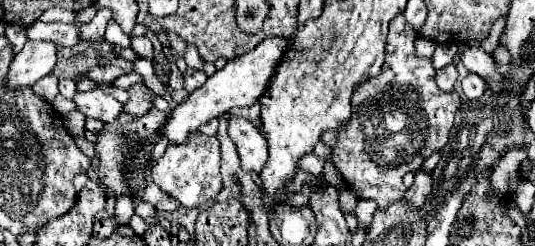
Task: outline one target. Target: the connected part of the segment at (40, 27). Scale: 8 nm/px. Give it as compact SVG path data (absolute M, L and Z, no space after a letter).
M35 21L35 25L31 25L27 29L27 37L33 41L51 41L59 47L73 47L79 39L77 39L77 29L75 25L67 25L67 23L41 23Z

